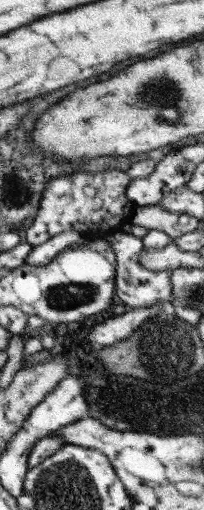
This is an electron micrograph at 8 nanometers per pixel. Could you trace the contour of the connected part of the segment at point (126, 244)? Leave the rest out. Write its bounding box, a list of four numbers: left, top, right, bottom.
[108,233,172,308]

